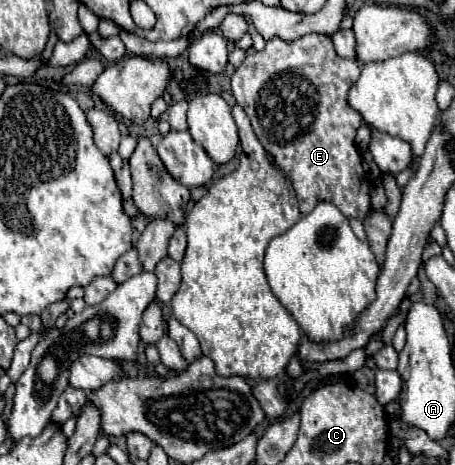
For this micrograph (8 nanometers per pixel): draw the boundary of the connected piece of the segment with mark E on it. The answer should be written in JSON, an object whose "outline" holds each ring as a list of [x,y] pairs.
{"outline":[[[307,34],[291,44],[283,42],[281,38],[271,38],[265,50],[249,54],[231,78],[233,96],[247,112],[259,142],[269,154],[275,156],[277,166],[291,176],[301,214],[309,214],[309,210],[323,200],[333,202],[347,218],[363,220],[369,214],[371,180],[363,170],[363,160],[355,146],[355,132],[363,124],[363,118],[347,106],[347,92],[359,74],[359,62],[337,56],[329,36]]]}

